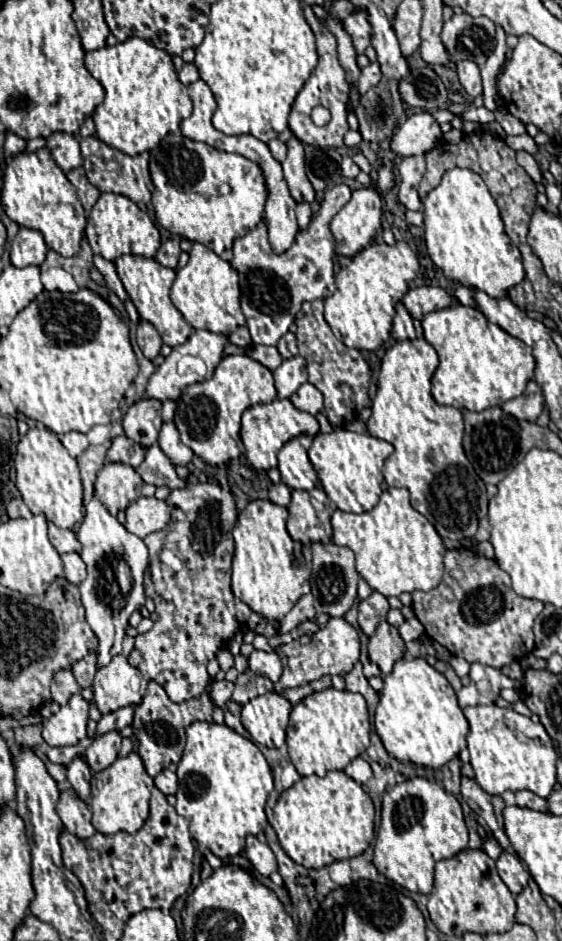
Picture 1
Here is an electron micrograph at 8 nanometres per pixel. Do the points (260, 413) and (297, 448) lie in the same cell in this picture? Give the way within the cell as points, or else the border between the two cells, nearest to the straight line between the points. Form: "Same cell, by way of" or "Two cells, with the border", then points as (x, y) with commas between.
Two cells, with the border (278, 467), (277, 454), (289, 440), (301, 434), (308, 434), (312, 437)

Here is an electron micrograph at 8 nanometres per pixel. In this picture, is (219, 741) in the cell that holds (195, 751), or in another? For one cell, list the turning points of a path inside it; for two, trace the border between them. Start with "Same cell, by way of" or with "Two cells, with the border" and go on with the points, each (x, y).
Same cell, by way of (201, 754)

